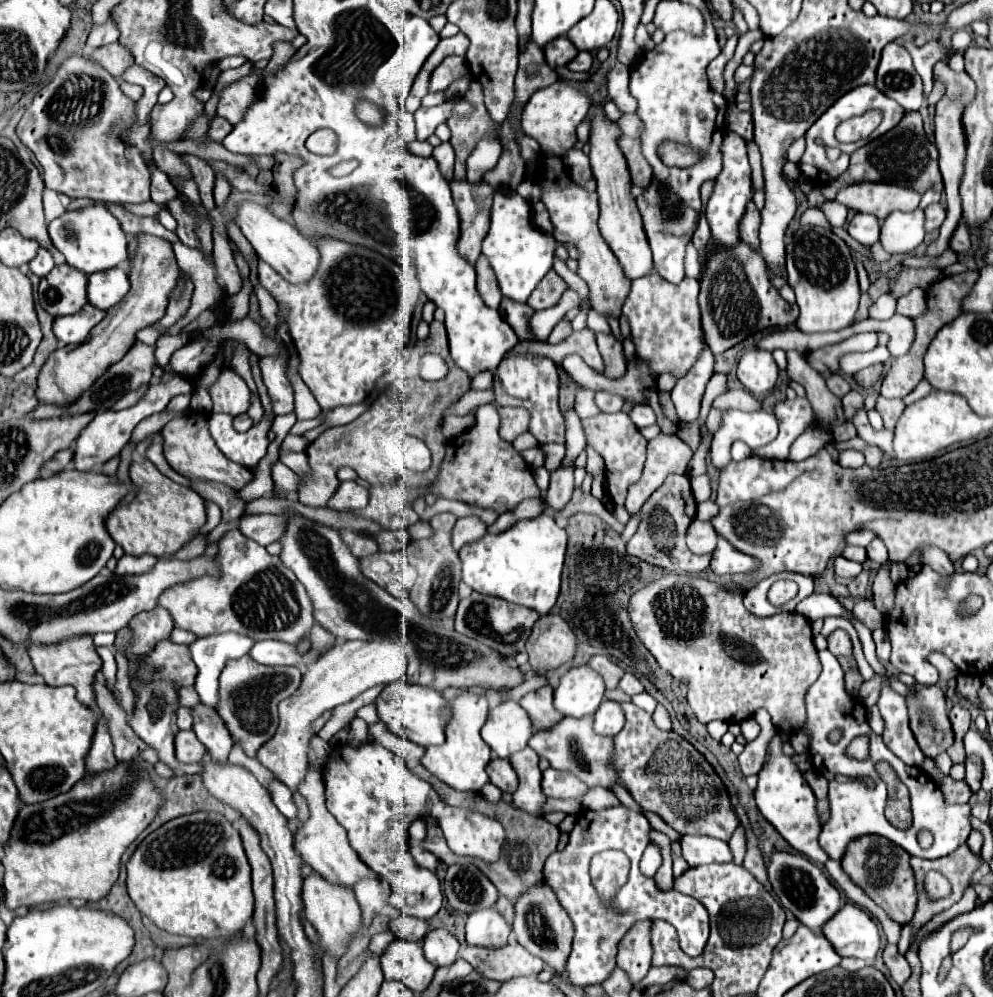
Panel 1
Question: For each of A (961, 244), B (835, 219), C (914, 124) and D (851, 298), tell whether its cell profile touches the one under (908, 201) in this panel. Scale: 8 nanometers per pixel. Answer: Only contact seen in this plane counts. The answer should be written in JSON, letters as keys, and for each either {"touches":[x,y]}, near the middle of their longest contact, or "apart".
{"A":"apart","B":{"touches":[840,203]},"C":{"touches":[884,182]},"D":"apart"}

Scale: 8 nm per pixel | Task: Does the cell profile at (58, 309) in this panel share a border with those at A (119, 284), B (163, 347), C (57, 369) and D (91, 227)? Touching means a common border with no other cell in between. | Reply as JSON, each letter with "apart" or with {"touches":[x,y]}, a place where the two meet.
{"A":{"touches":[86,288]},"B":"apart","C":"apart","D":{"touches":[76,268]}}

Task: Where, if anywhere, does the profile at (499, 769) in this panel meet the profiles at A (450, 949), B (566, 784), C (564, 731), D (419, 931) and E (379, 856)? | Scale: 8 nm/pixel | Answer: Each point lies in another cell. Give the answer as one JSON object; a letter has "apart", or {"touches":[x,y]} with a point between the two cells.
{"A":"apart","B":"apart","C":"apart","D":"apart","E":"apart"}

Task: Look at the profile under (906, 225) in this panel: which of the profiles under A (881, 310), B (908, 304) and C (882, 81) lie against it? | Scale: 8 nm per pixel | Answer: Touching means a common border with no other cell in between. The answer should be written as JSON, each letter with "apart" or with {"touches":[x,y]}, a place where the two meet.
{"A":"apart","B":"apart","C":"apart"}

